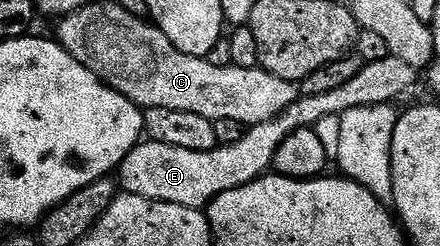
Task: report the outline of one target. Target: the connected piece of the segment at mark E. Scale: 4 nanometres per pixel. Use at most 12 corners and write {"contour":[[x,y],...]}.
{"contour":[[388,56],[209,152],[146,139],[122,193],[208,209],[272,169],[295,130],[397,102],[418,69]]}

